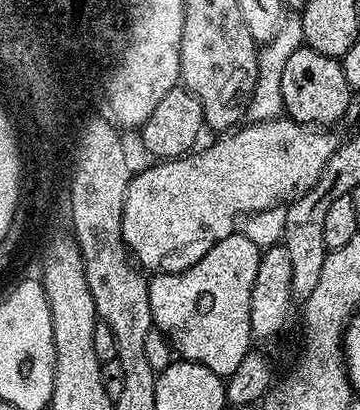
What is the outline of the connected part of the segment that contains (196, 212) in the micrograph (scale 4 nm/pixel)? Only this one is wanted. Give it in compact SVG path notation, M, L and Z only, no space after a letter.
M288 117L257 121L249 126L251 127L242 126L232 133L222 134L218 138L221 140L210 147L202 146L190 154L154 162L154 167L149 167L138 175L136 172L130 178L123 205L121 236L130 256L142 268L157 267L168 255L173 255L208 235L213 241L226 239L234 234L236 227L233 226L236 223L238 226L242 217L253 215L257 211L274 210L278 205L292 200L298 193L310 191L339 146L339 139L332 135L332 130L307 127Z

